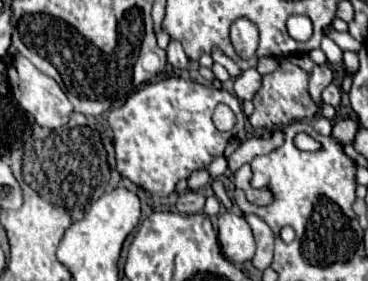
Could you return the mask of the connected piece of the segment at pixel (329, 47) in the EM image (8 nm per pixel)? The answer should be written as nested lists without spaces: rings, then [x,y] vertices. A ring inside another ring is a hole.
[[[323,39],[321,41],[321,49],[323,49],[323,53],[327,55],[327,61],[331,63],[331,65],[337,65],[337,63],[341,63],[341,59],[343,59],[343,51],[331,41],[331,39]]]

